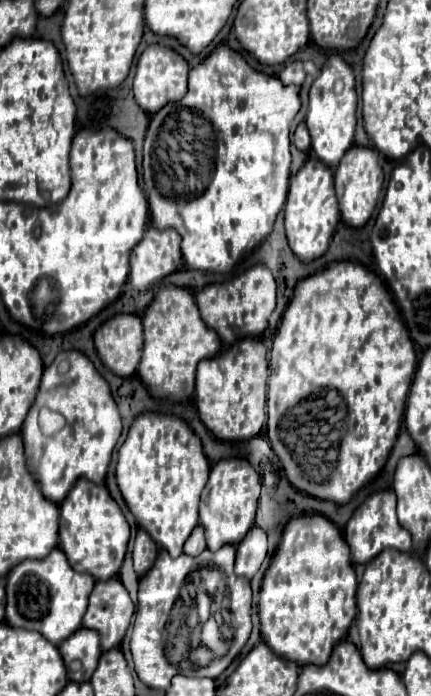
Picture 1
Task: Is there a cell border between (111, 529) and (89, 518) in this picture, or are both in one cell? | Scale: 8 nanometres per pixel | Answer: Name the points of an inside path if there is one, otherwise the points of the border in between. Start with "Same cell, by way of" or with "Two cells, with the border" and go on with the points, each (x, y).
Same cell, by way of (99, 528)

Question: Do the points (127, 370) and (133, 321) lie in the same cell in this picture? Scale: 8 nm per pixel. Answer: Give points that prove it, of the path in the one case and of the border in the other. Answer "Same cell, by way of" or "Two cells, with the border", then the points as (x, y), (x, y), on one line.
Same cell, by way of (133, 346)

